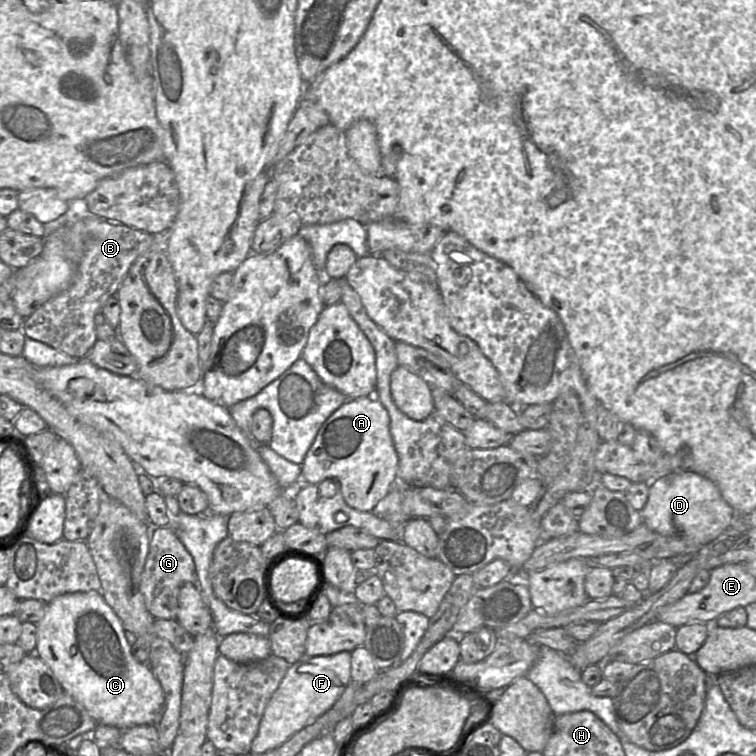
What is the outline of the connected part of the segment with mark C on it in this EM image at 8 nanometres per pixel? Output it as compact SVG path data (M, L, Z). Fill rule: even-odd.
M100 591L66 593L55 597L52 601L46 604L44 616L38 623L36 623L36 627L37 641L35 654L52 670L65 693L80 703L98 725L113 726L120 730L126 730L134 726L157 725L160 722L165 706L163 689L148 663L140 663L133 657L131 646L126 640L122 623L113 609L106 603Z

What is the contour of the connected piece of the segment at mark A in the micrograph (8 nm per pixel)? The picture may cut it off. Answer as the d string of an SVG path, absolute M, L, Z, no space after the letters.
M374 395L348 399L323 423L305 455L301 469L304 483L317 484L326 479L335 479L350 507L362 512L372 512L379 501L400 483L398 455L390 434L390 417L386 408Z

